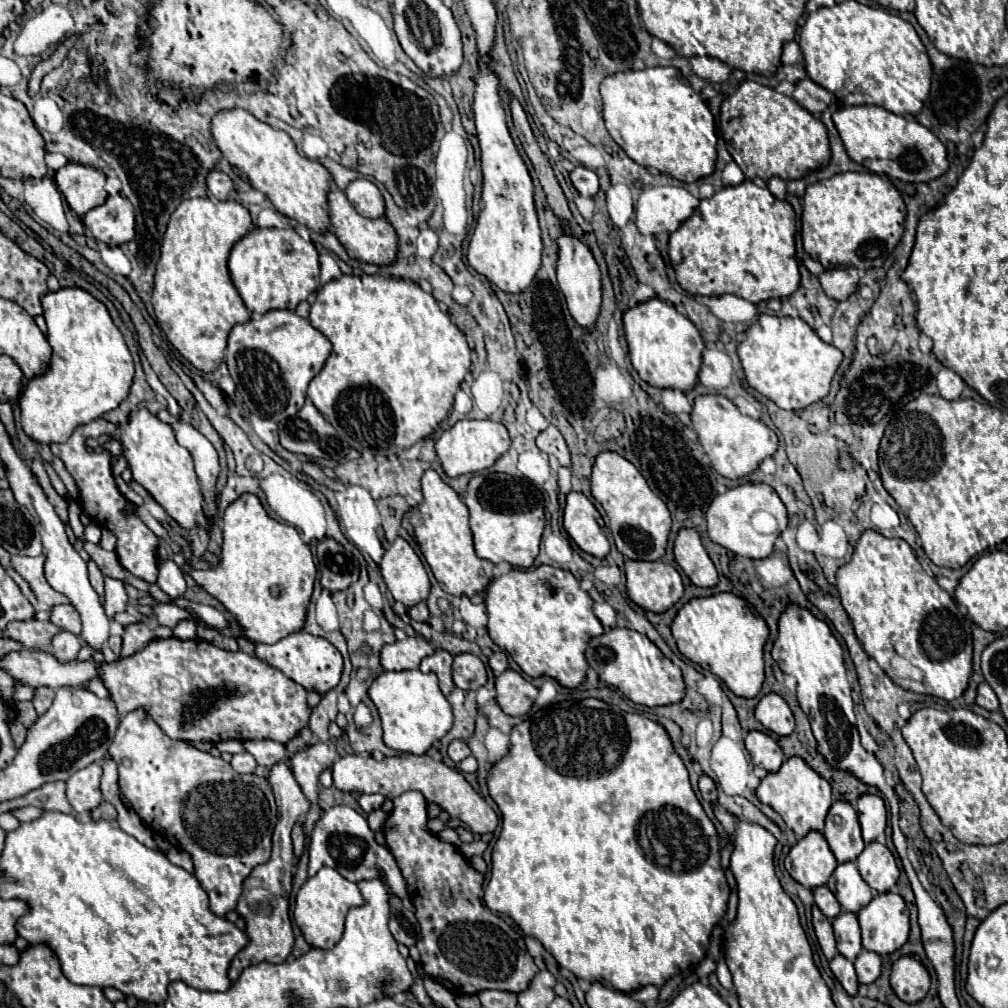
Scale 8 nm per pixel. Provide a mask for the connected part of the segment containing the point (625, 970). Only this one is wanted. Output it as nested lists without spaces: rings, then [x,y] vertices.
[[[586,698],[586,700],[580,700],[580,702],[558,702],[558,704],[552,704],[548,708],[542,708],[538,710],[536,714],[528,716],[524,722],[520,722],[518,726],[512,728],[512,734],[510,734],[510,742],[512,742],[512,750],[508,756],[504,756],[500,762],[496,762],[492,768],[490,768],[490,774],[488,774],[488,790],[492,792],[492,798],[496,800],[500,812],[502,812],[502,832],[494,844],[494,850],[492,850],[492,878],[484,890],[484,904],[492,910],[492,912],[502,912],[506,916],[510,916],[524,934],[528,936],[534,936],[554,958],[556,962],[570,970],[576,978],[584,978],[588,982],[600,982],[600,984],[606,984],[614,990],[620,990],[620,992],[634,992],[634,990],[640,990],[648,984],[652,986],[658,986],[662,988],[670,978],[686,972],[688,968],[700,964],[706,956],[706,948],[710,946],[710,934],[712,934],[712,928],[726,916],[726,910],[728,910],[728,896],[730,896],[730,886],[726,882],[726,876],[724,876],[724,870],[720,866],[720,838],[718,838],[718,832],[714,828],[714,824],[710,822],[710,818],[706,816],[702,804],[698,802],[692,786],[690,786],[690,778],[688,778],[688,770],[682,762],[682,758],[674,752],[672,748],[672,742],[670,742],[670,736],[666,734],[666,730],[658,724],[658,722],[652,722],[650,718],[642,716],[642,714],[630,714],[630,712],[624,712],[620,710],[618,706],[614,704],[606,704],[602,700],[594,700],[594,698]]]

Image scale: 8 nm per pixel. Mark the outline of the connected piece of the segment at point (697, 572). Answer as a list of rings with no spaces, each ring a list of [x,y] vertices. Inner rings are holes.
[[[680,528],[674,540],[674,556],[686,576],[700,588],[716,586],[718,572],[694,528]]]

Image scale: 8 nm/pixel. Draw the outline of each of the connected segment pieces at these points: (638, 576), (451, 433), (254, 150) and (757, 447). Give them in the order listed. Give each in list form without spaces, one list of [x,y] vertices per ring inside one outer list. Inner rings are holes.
[[[626,560],[626,580],[630,600],[652,612],[668,610],[684,594],[678,570],[662,560]]]
[[[460,420],[450,430],[446,430],[440,440],[436,442],[436,454],[442,464],[442,470],[446,476],[462,476],[462,474],[474,474],[484,468],[490,468],[506,450],[510,448],[510,436],[508,430],[492,420]]]
[[[234,108],[216,114],[212,120],[212,136],[224,158],[242,176],[246,176],[256,190],[266,194],[280,214],[296,218],[300,224],[306,224],[318,234],[330,232],[328,194],[334,188],[334,178],[320,162],[300,156],[286,132],[256,120],[242,108]]]
[[[702,394],[694,400],[694,406],[692,406],[692,412],[690,412],[690,418],[692,418],[692,426],[698,434],[698,442],[702,444],[704,452],[710,456],[712,460],[712,466],[716,468],[718,474],[726,476],[726,478],[732,478],[732,480],[738,480],[742,476],[748,476],[750,472],[754,472],[758,468],[758,464],[766,458],[766,456],[772,456],[778,448],[778,436],[760,420],[756,418],[750,418],[746,414],[742,414],[738,410],[738,406],[728,400],[726,396],[722,394]]]

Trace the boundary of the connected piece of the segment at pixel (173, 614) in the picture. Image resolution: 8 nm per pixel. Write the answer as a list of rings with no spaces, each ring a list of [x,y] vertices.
[[[156,604],[154,606],[154,620],[158,620],[164,626],[174,628],[184,618],[192,618],[192,616],[188,610],[180,608],[180,606],[174,606],[174,604]]]

